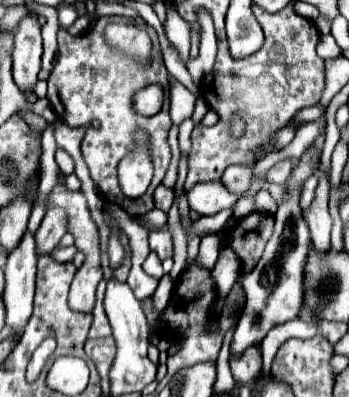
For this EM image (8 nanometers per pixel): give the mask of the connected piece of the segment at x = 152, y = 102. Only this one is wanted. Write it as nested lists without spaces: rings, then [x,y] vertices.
[[[154,84],[154,86],[148,86],[144,90],[140,90],[134,98],[134,108],[138,114],[144,114],[144,116],[154,116],[160,112],[162,108],[162,100],[164,100],[164,90],[162,86]]]

